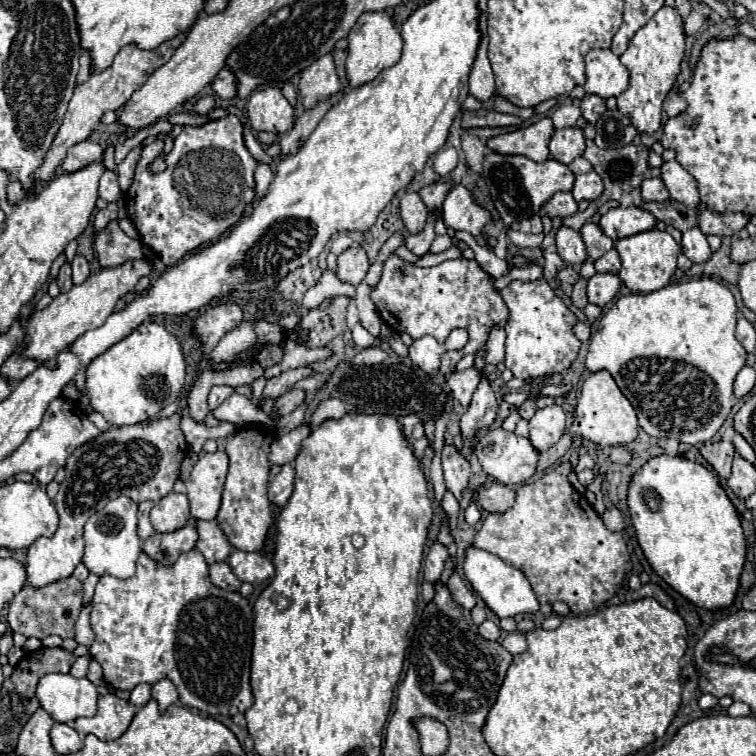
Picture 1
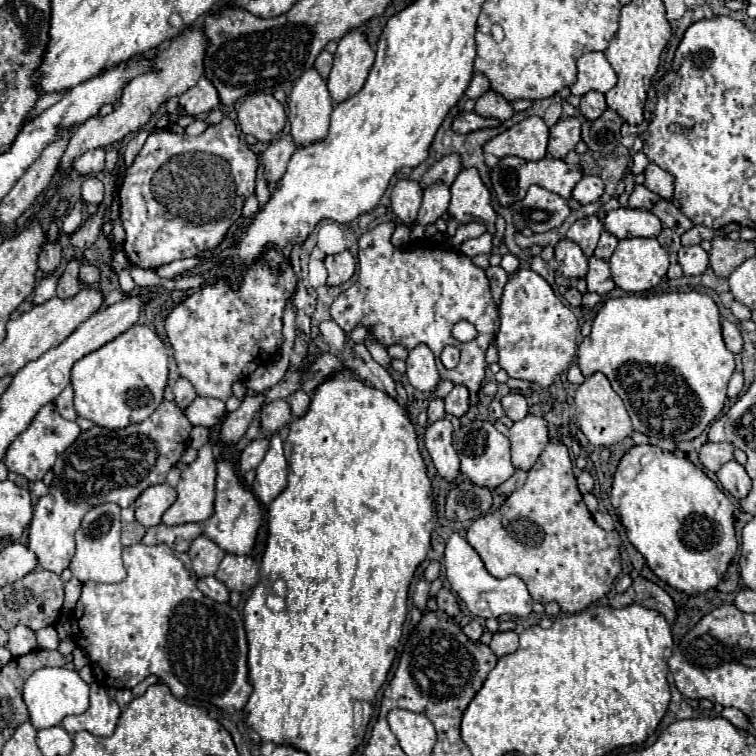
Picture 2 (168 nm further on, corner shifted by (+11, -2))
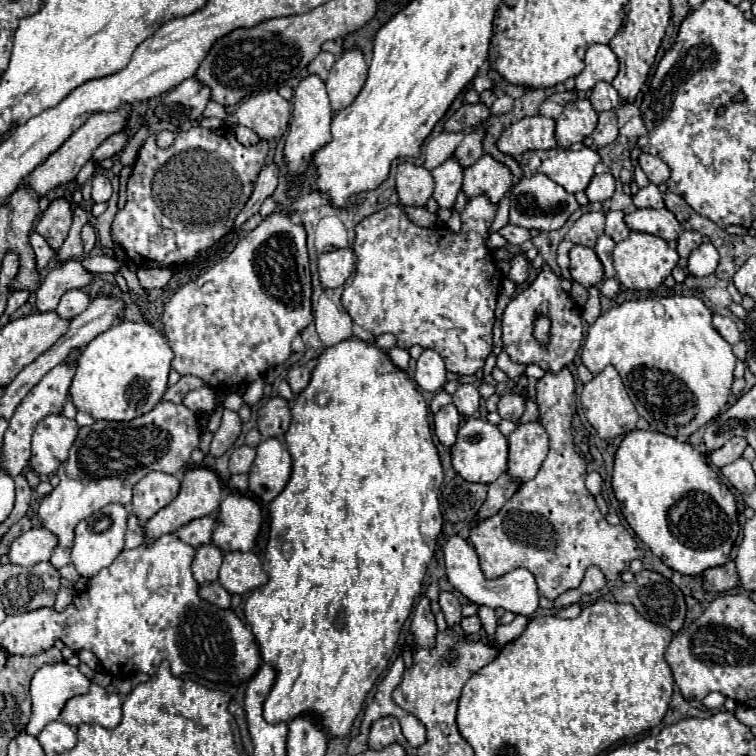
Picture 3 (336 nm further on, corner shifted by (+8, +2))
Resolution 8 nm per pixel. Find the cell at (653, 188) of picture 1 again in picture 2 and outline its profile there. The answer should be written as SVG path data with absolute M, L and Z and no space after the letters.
M634 186L634 192L628 198L628 206L630 208L644 208L644 210L652 210L652 206L658 202L660 196L656 196L654 192L650 192L646 186Z

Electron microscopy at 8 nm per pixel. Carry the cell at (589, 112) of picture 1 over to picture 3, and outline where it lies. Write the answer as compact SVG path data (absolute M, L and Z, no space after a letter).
M597 82L595 88L591 90L591 106L595 112L603 112L603 110L613 110L619 106L621 98L617 94L617 90L609 84L609 82Z

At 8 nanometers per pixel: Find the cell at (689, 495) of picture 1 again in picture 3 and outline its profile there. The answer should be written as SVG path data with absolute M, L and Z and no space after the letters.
M633 430L625 436L615 454L613 490L621 504L621 512L635 536L651 548L671 570L683 576L701 576L707 568L723 566L729 560L731 548L739 534L737 504L731 490L705 462L703 454L689 442L677 442L671 436L651 430Z

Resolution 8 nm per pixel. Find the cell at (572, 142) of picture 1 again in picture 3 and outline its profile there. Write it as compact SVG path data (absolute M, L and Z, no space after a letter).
M577 100L567 104L555 122L557 144L561 148L569 148L577 142L583 142L583 138L591 136L597 126L597 112L591 108L589 100Z

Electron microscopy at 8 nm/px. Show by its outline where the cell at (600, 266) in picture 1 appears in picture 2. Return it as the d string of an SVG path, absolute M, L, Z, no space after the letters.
M602 232L602 236L600 236L600 242L598 242L598 246L596 246L596 256L600 256L600 258L604 258L604 260L608 260L610 256L612 256L612 252L614 252L614 248L618 246L618 238L616 236L612 236L610 232Z

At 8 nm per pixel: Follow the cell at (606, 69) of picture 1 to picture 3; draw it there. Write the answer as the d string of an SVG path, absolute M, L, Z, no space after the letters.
M593 44L585 54L585 70L575 78L577 90L591 90L597 82L611 82L619 72L617 56L607 44Z

